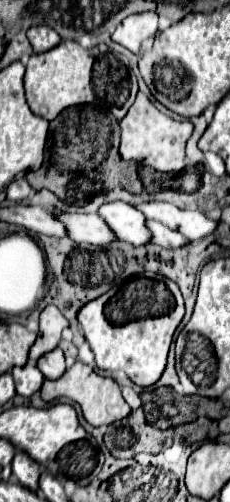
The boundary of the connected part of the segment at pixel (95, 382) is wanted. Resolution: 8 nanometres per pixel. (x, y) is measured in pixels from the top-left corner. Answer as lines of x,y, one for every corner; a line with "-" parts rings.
75,362
57,380
45,380
43,386
41,386
41,398
45,402
51,402
55,398
69,398
69,400
77,402
81,406
81,410
83,410
85,420
91,426
103,426
103,424
109,426
109,424
117,422
117,420
125,418
131,412
129,404
121,396
121,388
117,386
117,382
111,380
111,378
103,378
103,376
95,374
93,368
87,366
87,364
83,364
83,362

